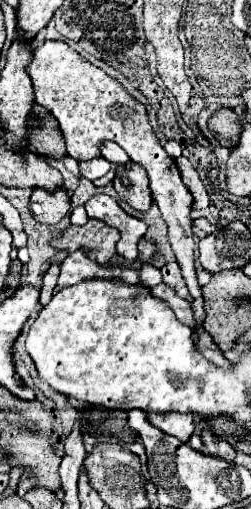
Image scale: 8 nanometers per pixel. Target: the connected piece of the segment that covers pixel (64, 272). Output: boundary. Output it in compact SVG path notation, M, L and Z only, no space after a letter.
M76 250L68 254L66 260L60 264L60 278L54 292L66 286L78 284L80 280L90 280L90 278L126 278L126 274L114 274L112 268L98 266L82 250Z

